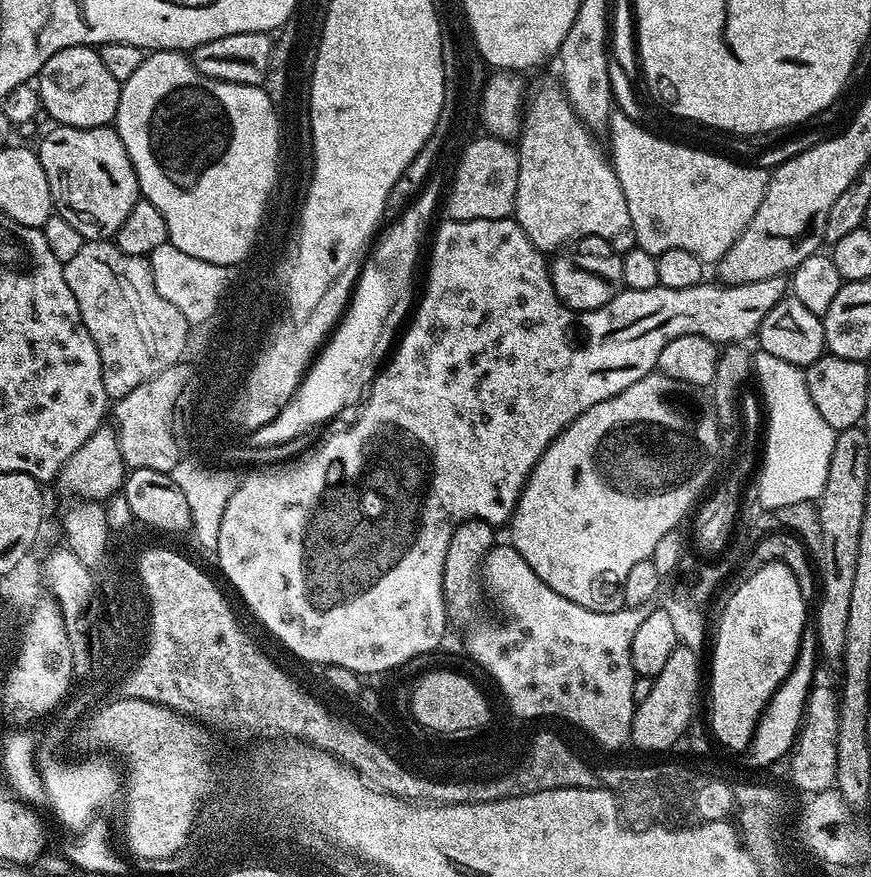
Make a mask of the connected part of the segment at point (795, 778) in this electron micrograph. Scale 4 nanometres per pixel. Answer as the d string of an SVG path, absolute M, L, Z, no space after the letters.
M813 687L808 693L808 700L805 702L804 717L796 736L795 744L790 751L788 772L792 775L792 784L803 794L815 794L829 791L835 785L836 771L838 770L838 710L840 701L837 693L828 688Z

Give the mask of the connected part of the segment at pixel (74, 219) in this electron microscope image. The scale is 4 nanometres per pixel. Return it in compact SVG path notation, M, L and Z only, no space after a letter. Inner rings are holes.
M65 124L52 126L44 136L44 152L40 156L42 170L46 170L46 182L50 182L50 194L55 215L66 218L84 241L112 240L116 231L126 222L126 214L134 210L134 202L141 199L138 178L134 174L134 166L130 162L130 154L126 154L126 146L122 146L122 138L115 127L103 128L71 128Z

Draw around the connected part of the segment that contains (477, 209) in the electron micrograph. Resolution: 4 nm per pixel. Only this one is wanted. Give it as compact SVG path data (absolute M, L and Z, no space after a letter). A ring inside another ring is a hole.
M487 134L470 139L454 165L456 177L446 192L447 215L454 220L509 219L516 207L519 165L520 153L509 141Z

